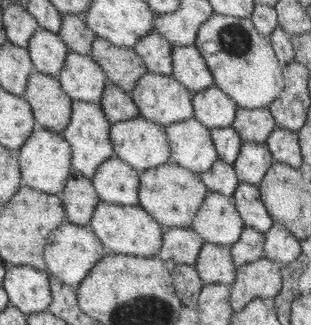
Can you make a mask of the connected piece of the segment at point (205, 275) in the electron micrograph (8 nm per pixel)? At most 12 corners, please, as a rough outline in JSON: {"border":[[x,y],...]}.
{"border":[[204,242],[194,264],[204,284],[232,284],[230,246]]}

